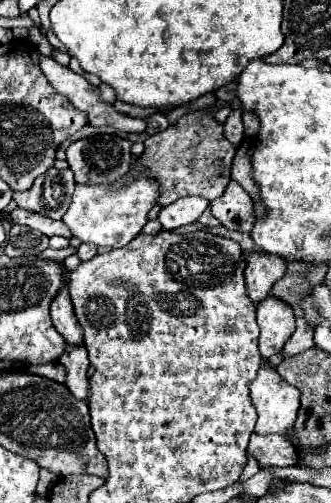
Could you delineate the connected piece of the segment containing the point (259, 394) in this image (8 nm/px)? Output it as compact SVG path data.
M261 365L257 377L249 383L249 397L259 415L255 433L285 433L293 427L299 411L299 391L287 385L275 369Z

